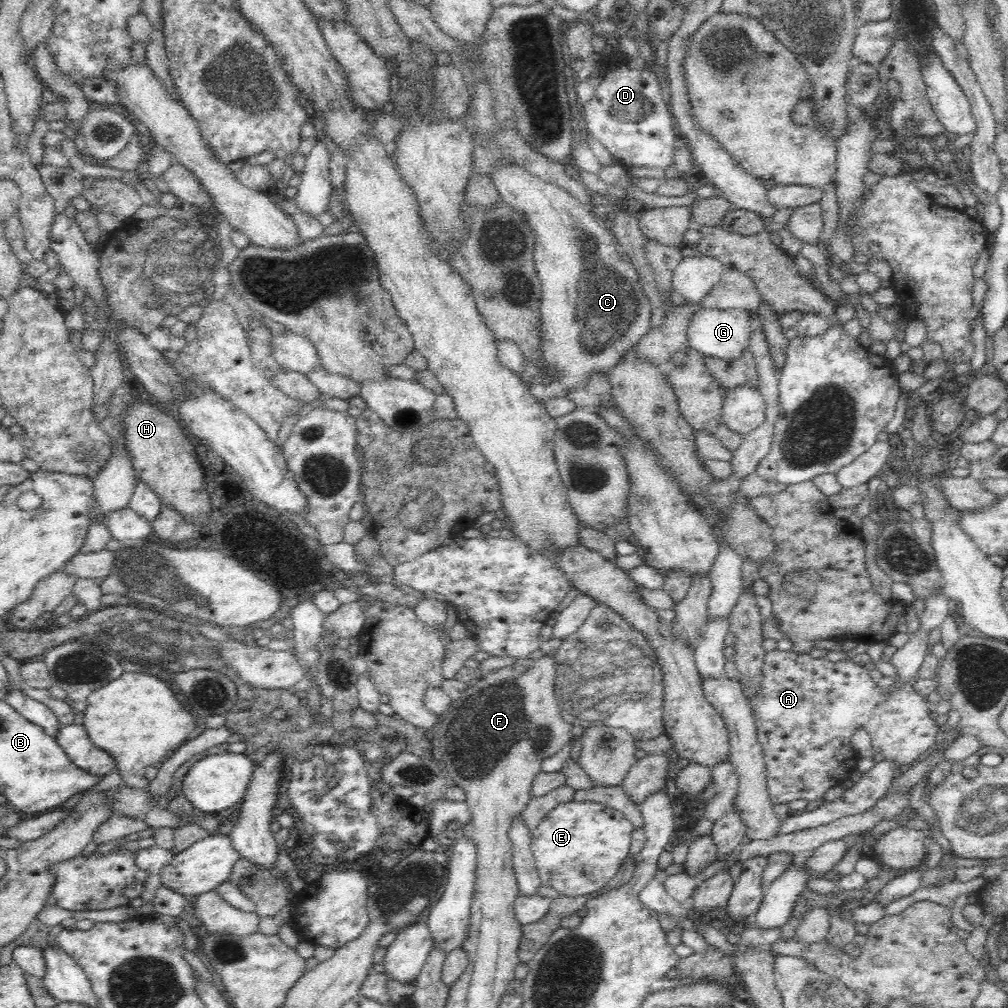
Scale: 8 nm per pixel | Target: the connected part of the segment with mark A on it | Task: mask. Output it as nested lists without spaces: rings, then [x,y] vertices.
[[[777,648],[772,652],[766,653],[763,662],[762,674],[764,674],[764,680],[762,680],[762,690],[758,694],[758,698],[752,702],[751,709],[753,710],[753,715],[755,718],[755,723],[757,726],[757,735],[759,743],[761,744],[765,763],[767,766],[767,787],[770,793],[771,801],[774,804],[788,804],[792,800],[807,800],[808,802],[814,802],[818,798],[822,798],[826,794],[827,790],[830,790],[832,786],[836,786],[845,779],[848,779],[850,775],[857,770],[857,762],[861,757],[858,751],[854,750],[851,743],[852,732],[856,728],[865,728],[868,734],[871,736],[871,747],[875,752],[881,752],[884,759],[894,763],[894,769],[901,773],[906,768],[911,767],[918,759],[926,757],[926,754],[936,746],[939,742],[939,738],[942,732],[939,730],[939,726],[934,722],[934,713],[931,712],[931,707],[925,700],[925,696],[918,694],[913,688],[913,685],[906,685],[902,689],[897,690],[897,692],[888,693],[888,695],[883,695],[883,691],[879,691],[875,680],[872,680],[869,676],[869,671],[858,664],[850,661],[838,661],[831,662],[826,657],[822,658],[812,658],[808,653],[797,654],[794,651],[786,652],[779,651]]]

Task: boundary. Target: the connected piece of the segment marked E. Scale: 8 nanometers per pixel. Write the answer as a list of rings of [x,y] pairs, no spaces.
[[[572,801],[556,806],[531,836],[531,851],[541,886],[552,886],[570,898],[606,886],[628,858],[631,838],[636,832],[624,816],[623,812],[596,802]]]

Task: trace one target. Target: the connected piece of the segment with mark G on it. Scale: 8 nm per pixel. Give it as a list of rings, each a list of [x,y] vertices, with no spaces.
[[[698,308],[690,324],[686,328],[687,347],[703,354],[704,357],[718,358],[719,360],[730,361],[739,358],[742,352],[747,349],[748,338],[756,325],[754,312],[744,309],[731,308],[718,310],[717,308]]]

